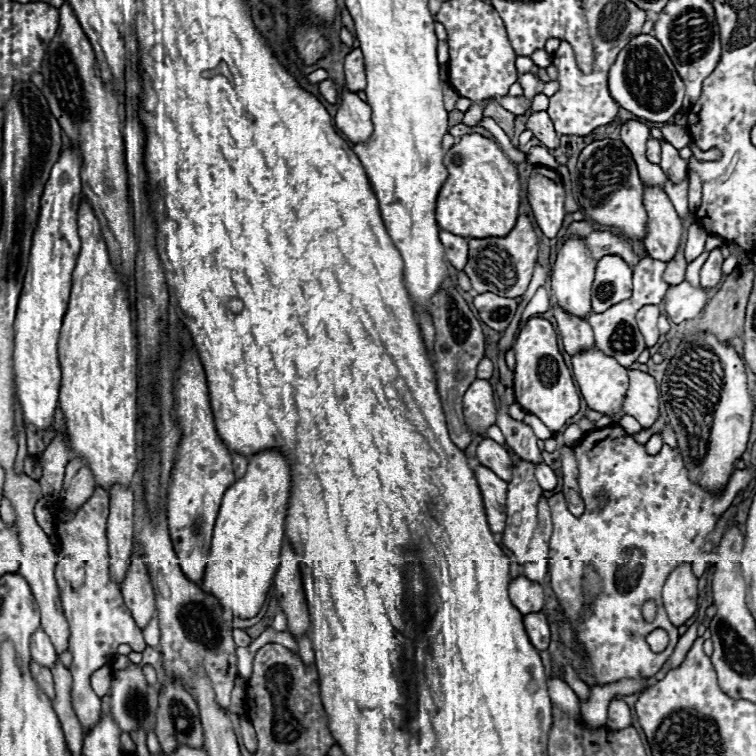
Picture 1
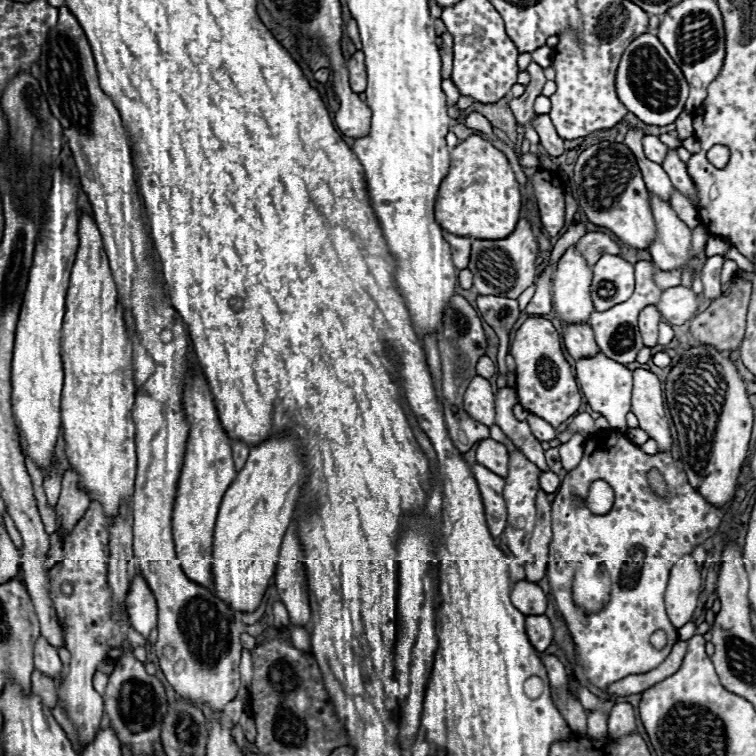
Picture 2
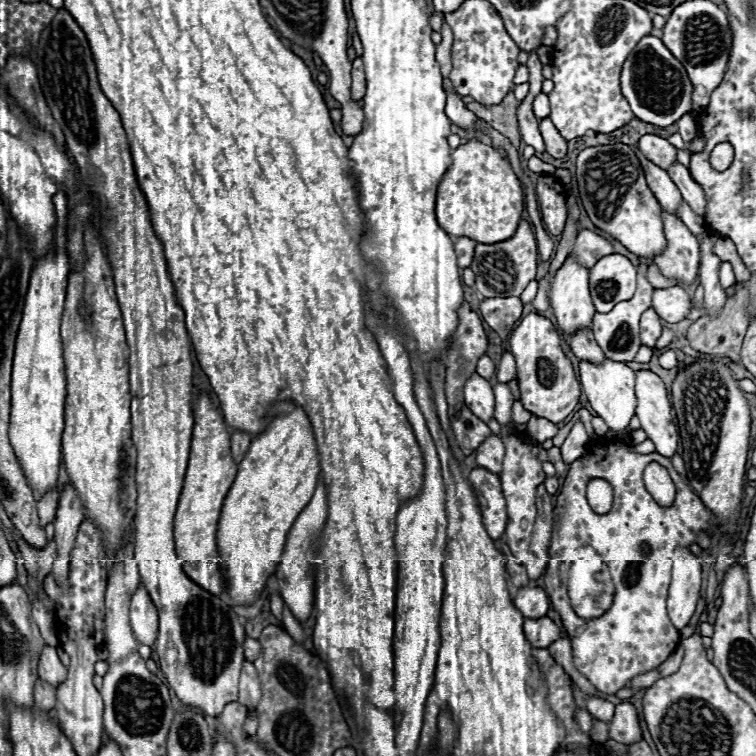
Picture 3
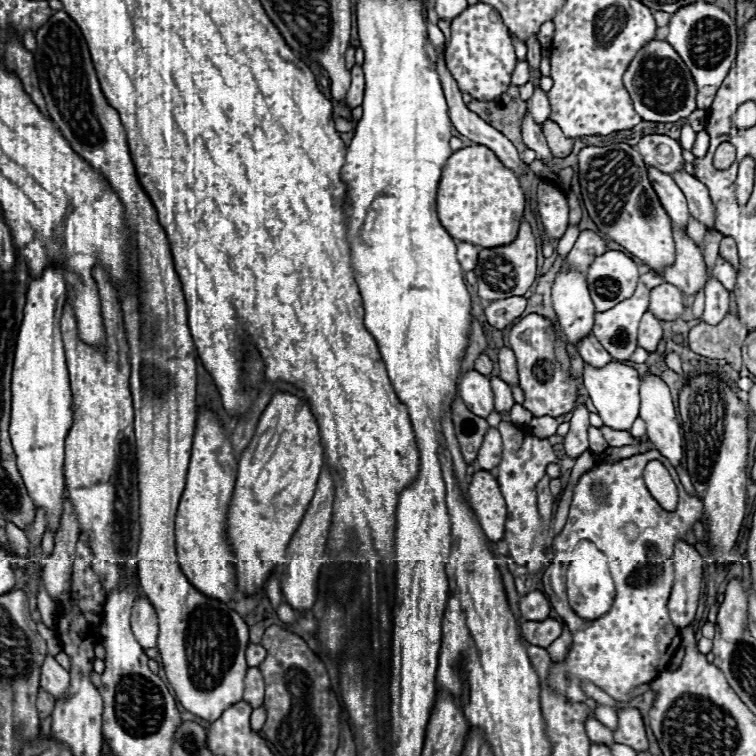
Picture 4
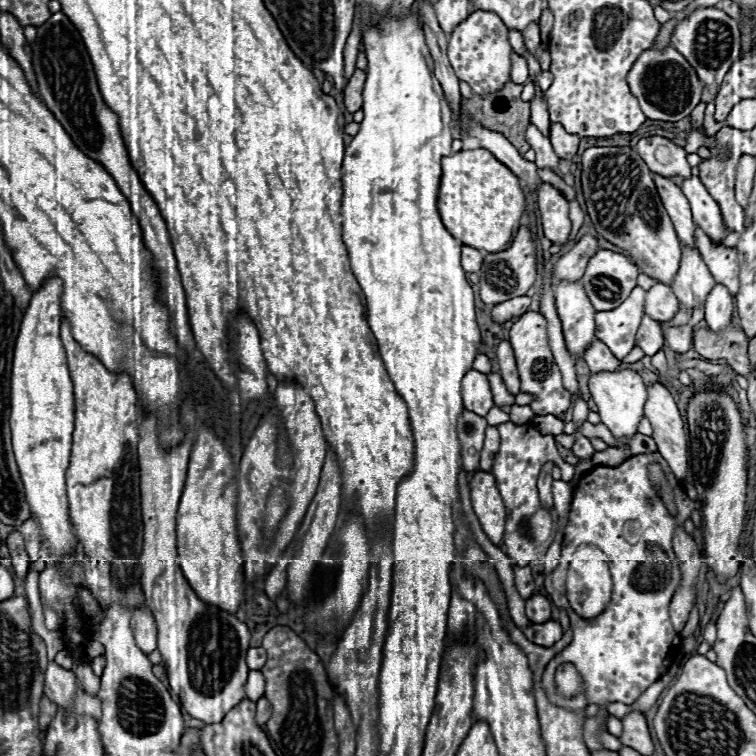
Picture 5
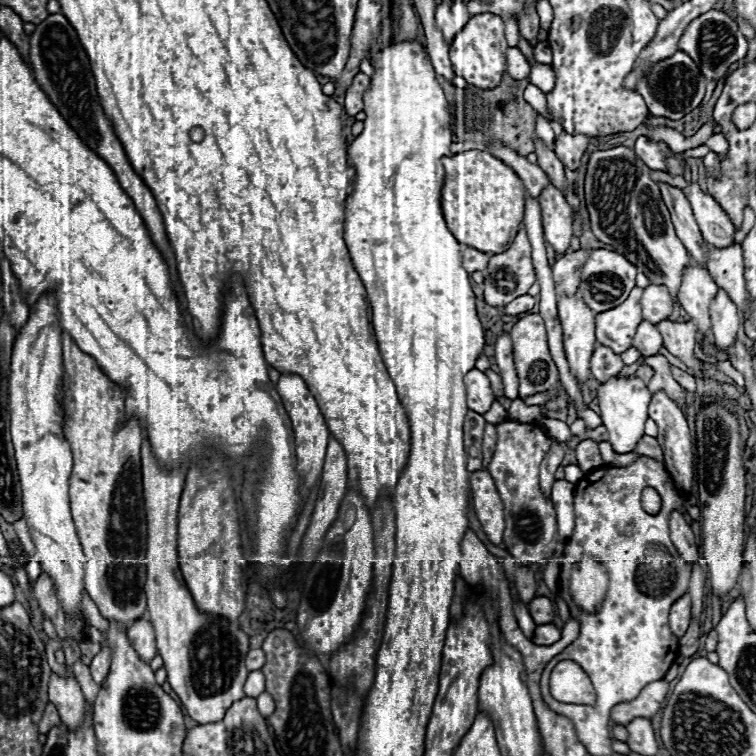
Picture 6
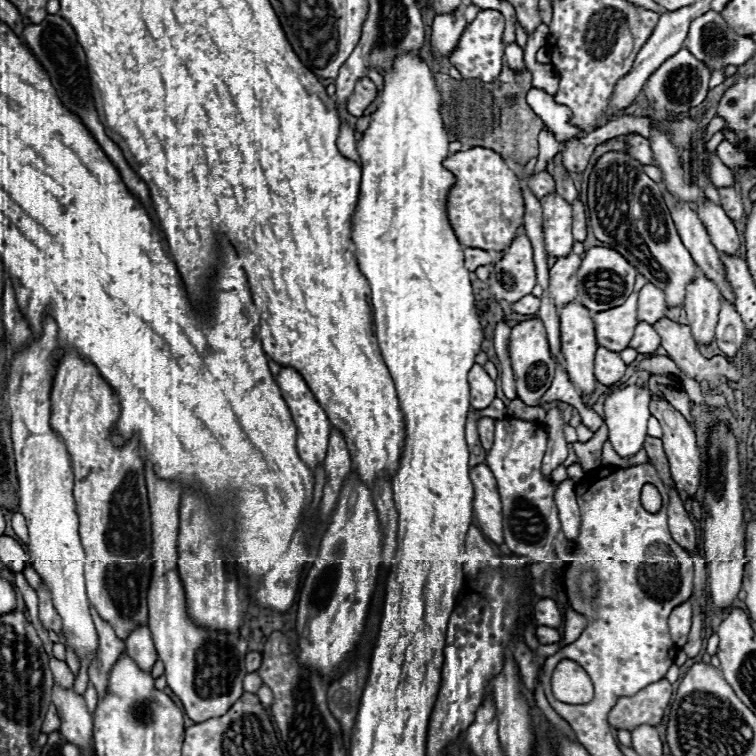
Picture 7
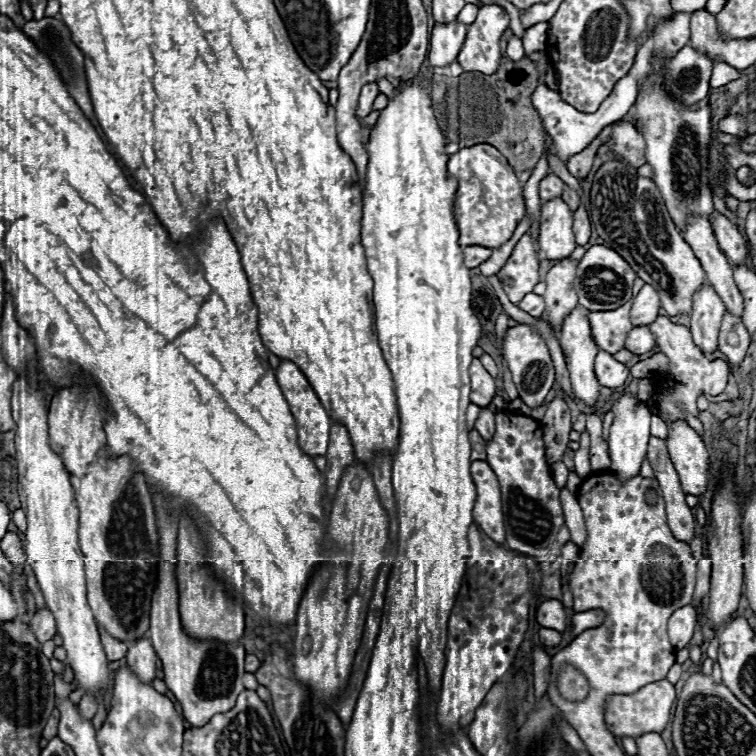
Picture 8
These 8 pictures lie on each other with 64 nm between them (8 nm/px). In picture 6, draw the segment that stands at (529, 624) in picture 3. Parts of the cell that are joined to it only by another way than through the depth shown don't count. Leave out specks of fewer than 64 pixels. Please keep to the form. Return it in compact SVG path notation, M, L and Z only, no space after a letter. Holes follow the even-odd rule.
M554 624L536 626L536 630L534 630L534 644L548 646L548 644L554 644L556 640L560 640L560 628L556 628Z

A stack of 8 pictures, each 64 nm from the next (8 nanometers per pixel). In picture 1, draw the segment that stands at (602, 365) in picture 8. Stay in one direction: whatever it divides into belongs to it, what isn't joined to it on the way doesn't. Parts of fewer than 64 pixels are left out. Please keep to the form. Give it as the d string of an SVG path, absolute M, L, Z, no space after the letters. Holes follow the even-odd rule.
M558 304L554 306L554 318L556 318L558 330L560 330L564 350L568 354L576 354L580 350L594 346L594 334L592 334L592 328L586 318L572 316L572 314L564 312Z

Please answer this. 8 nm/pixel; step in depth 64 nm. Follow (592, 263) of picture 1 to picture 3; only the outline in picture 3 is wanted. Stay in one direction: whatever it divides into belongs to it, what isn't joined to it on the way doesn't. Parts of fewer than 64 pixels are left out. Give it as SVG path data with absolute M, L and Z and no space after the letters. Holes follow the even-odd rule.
M568 254L562 268L556 272L550 290L550 306L558 318L558 326L572 334L588 328L596 312L588 290L588 268Z

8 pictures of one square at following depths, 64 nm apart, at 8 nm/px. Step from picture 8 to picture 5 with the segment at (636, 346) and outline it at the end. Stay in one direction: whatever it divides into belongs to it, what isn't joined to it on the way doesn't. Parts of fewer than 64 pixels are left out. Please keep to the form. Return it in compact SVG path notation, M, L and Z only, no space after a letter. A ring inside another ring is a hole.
M644 316L640 322L638 336L636 336L636 346L640 346L646 352L646 356L654 356L664 346L660 322L652 320L650 316Z

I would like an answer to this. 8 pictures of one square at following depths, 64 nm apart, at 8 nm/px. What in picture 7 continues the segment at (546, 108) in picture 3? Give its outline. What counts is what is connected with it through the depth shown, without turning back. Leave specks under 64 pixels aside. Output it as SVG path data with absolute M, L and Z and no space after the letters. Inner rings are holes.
M542 128L542 132L538 134L538 144L540 144L540 154L538 154L536 170L544 170L546 160L554 158L560 152L560 142L552 136L552 132L548 132L548 128Z

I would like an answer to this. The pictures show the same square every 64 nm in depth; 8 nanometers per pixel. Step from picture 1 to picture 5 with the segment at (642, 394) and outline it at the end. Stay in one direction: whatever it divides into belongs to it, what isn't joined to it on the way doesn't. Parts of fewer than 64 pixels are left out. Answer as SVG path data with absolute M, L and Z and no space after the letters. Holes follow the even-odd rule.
M652 382L646 386L646 404L644 404L644 418L650 420L652 424L652 438L656 440L658 452L664 456L672 472L676 474L678 480L685 480L690 471L690 441L680 410L666 386L660 382Z

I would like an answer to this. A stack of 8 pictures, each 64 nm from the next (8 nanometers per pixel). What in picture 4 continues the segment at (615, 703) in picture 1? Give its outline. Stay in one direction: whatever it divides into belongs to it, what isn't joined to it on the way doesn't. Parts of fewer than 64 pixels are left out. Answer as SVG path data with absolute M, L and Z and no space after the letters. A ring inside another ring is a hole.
M626 704L618 710L618 728L614 730L614 742L632 746L634 750L648 750L648 740L638 708Z

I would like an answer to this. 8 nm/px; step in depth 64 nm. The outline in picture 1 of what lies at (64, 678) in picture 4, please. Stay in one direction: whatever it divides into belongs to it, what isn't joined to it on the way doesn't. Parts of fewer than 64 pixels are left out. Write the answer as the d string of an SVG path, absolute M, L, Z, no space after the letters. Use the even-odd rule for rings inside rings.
M38 628L38 630L32 634L30 652L32 652L32 658L34 658L36 662L40 662L42 666L52 668L54 662L56 662L56 650L54 650L52 642L48 640L48 636L44 634L42 628Z

